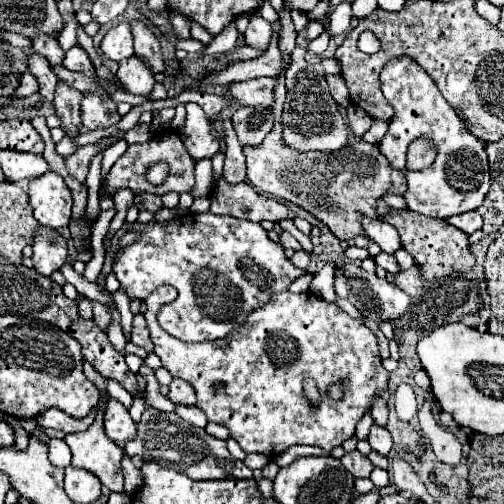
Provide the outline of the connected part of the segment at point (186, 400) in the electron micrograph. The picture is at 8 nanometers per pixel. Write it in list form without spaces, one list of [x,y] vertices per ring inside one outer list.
[[[173,379],[173,383],[169,385],[169,395],[167,395],[175,405],[195,405],[195,391],[193,387],[183,381],[183,379]]]

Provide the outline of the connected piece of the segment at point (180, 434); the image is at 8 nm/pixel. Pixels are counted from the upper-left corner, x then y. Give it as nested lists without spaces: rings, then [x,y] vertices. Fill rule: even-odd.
[[[147,407],[143,419],[137,423],[137,437],[125,445],[127,457],[141,457],[143,461],[157,461],[165,467],[177,469],[191,479],[251,479],[253,471],[243,463],[233,459],[227,451],[227,443],[207,435],[203,429],[193,427],[175,413],[161,413]]]

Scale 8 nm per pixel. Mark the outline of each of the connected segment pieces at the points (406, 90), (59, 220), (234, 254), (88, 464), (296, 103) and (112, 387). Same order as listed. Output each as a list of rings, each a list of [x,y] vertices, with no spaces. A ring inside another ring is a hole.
[[[397,57],[387,61],[381,71],[381,89],[385,99],[395,109],[395,117],[389,121],[389,131],[379,143],[379,151],[387,157],[391,167],[407,177],[407,193],[403,195],[407,207],[415,213],[447,219],[451,215],[475,211],[489,191],[489,165],[483,143],[469,133],[465,123],[459,121],[451,105],[441,97],[435,81],[409,57]],[[429,137],[437,147],[437,159],[423,171],[405,169],[405,153],[413,139]]]
[[[47,171],[45,175],[33,179],[29,183],[29,205],[33,207],[33,215],[41,225],[45,225],[49,229],[61,229],[61,227],[69,225],[69,219],[71,219],[71,191],[67,189],[61,175],[53,173],[53,171]]]
[[[213,213],[201,215],[181,215],[171,221],[151,221],[147,225],[133,223],[127,231],[139,233],[133,245],[127,245],[121,255],[113,263],[113,273],[125,289],[127,281],[127,297],[141,299],[141,287],[159,287],[171,285],[179,291],[179,315],[181,329],[167,329],[173,337],[181,341],[213,341],[227,337],[233,329],[237,329],[245,317],[265,305],[273,293],[287,289],[297,277],[305,271],[293,267],[293,263],[283,255],[283,247],[273,243],[267,237],[267,231],[259,223],[235,219],[235,217],[219,217]]]
[[[105,403],[101,405],[95,421],[89,425],[87,431],[69,433],[65,435],[65,443],[73,453],[73,465],[87,469],[99,477],[99,481],[115,493],[125,493],[123,489],[123,473],[121,473],[121,459],[123,451],[109,441],[103,429],[103,411]]]
[[[297,45],[293,51],[293,65],[287,69],[287,99],[283,111],[283,141],[297,151],[337,151],[347,145],[349,127],[333,101],[327,81],[305,63],[305,47]]]
[[[109,379],[107,381],[107,391],[109,391],[109,397],[111,399],[117,399],[117,401],[121,401],[121,405],[125,405],[125,409],[129,409],[131,407],[131,403],[133,403],[133,397],[117,383],[117,381],[113,381],[113,379]]]

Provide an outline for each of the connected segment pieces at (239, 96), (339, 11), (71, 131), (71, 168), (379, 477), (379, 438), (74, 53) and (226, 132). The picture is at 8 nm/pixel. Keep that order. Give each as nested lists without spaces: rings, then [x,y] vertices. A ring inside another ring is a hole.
[[[261,77],[251,79],[245,83],[233,83],[229,87],[229,95],[233,101],[245,101],[245,105],[265,105],[273,103],[277,79],[275,77]]]
[[[343,1],[333,13],[331,13],[331,17],[329,17],[329,27],[327,27],[327,31],[335,37],[335,35],[341,35],[341,33],[345,33],[347,29],[349,29],[349,21],[351,21],[351,3],[347,3],[347,1]]]
[[[59,83],[57,91],[55,91],[55,113],[61,119],[61,129],[65,131],[65,135],[69,135],[71,139],[75,139],[79,135],[79,127],[81,127],[81,115],[79,115],[79,103],[81,103],[81,93],[67,87],[65,83]]]
[[[91,143],[78,149],[69,157],[66,157],[65,166],[71,177],[77,179],[81,183],[85,183],[90,162],[101,150],[101,147],[102,145],[99,143]]]
[[[374,467],[370,474],[370,479],[377,488],[383,488],[389,485],[389,473],[387,470]]]
[[[373,425],[373,427],[371,427],[369,443],[371,443],[371,449],[377,451],[379,455],[383,455],[383,457],[387,457],[387,455],[391,453],[391,445],[393,445],[391,433],[389,433],[387,429],[379,427],[379,425]]]
[[[73,47],[65,53],[65,61],[63,65],[69,69],[69,71],[77,71],[77,73],[83,73],[87,77],[95,77],[95,69],[93,69],[93,63],[89,59],[89,55],[81,49],[81,47]]]
[[[231,119],[223,121],[223,139],[227,143],[223,177],[229,183],[241,183],[245,179],[245,155],[243,155],[243,149],[239,145],[239,139],[235,135],[235,129],[231,125]]]

